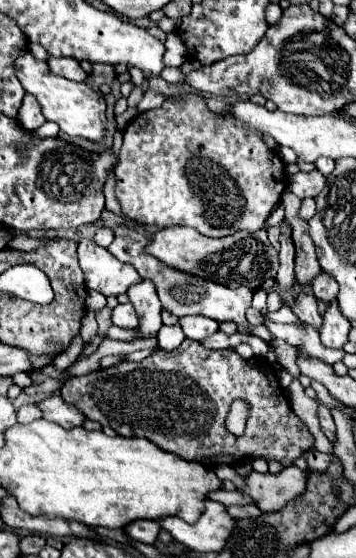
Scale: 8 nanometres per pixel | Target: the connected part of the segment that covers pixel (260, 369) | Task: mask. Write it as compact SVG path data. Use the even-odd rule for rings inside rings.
M185 339L175 351L167 353L157 349L143 361L121 361L109 369L97 369L81 377L71 377L61 387L61 397L67 403L79 407L87 419L99 421L103 427L111 427L123 437L145 437L163 451L175 453L185 461L197 461L209 469L221 463L237 463L227 459L245 459L245 457L263 457L267 461L277 459L281 465L291 465L297 457L313 447L313 435L307 425L293 413L287 391L281 389L275 369L267 363L265 357L253 357L249 361L241 359L233 349L213 351L201 343ZM243 399L249 405L247 429L243 437L235 437L227 431L225 419L231 411L231 403Z

